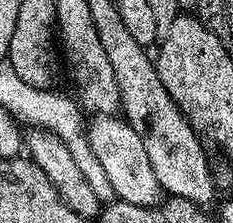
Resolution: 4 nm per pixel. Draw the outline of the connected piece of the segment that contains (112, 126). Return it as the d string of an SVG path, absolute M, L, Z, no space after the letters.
M97 115L90 121L93 121L89 125L89 149L94 157L92 160L103 167L103 181L113 188L112 196L132 205L156 206L162 200L163 190L159 179L155 179L155 171L151 171L151 159L147 159L147 151L143 151L143 141L139 135L135 135L135 131L124 119Z

